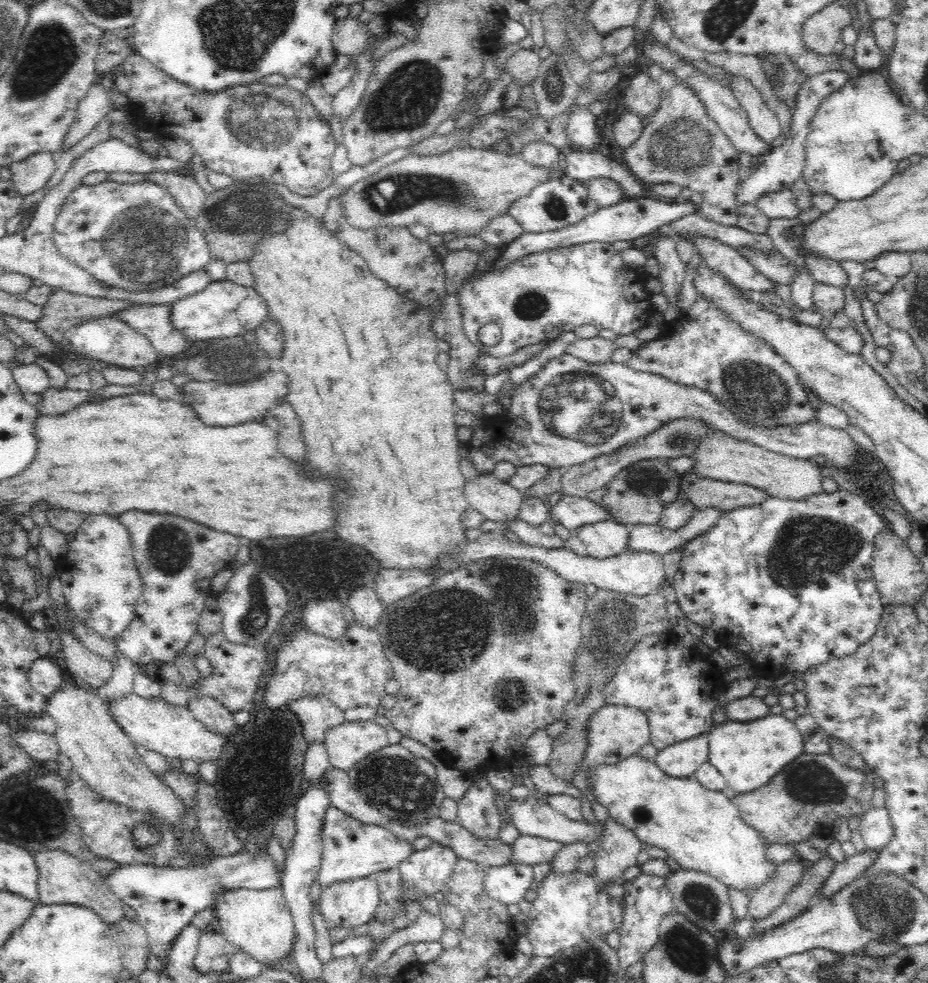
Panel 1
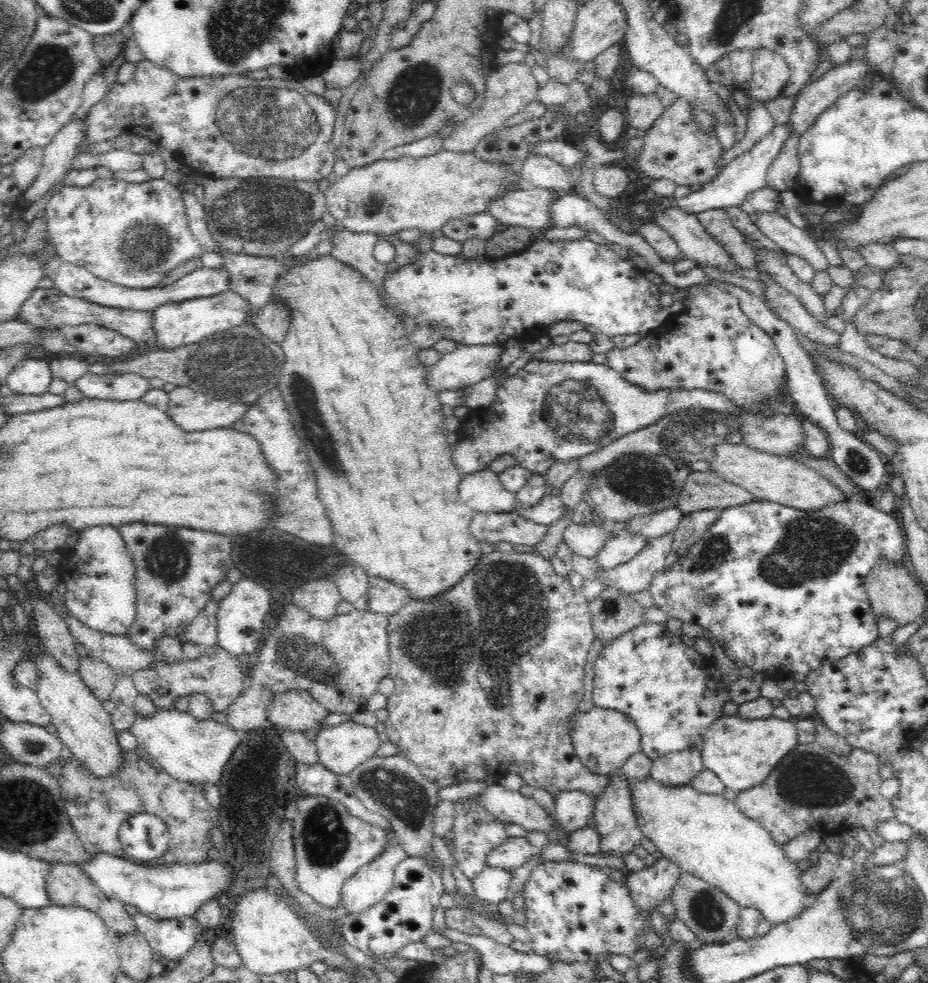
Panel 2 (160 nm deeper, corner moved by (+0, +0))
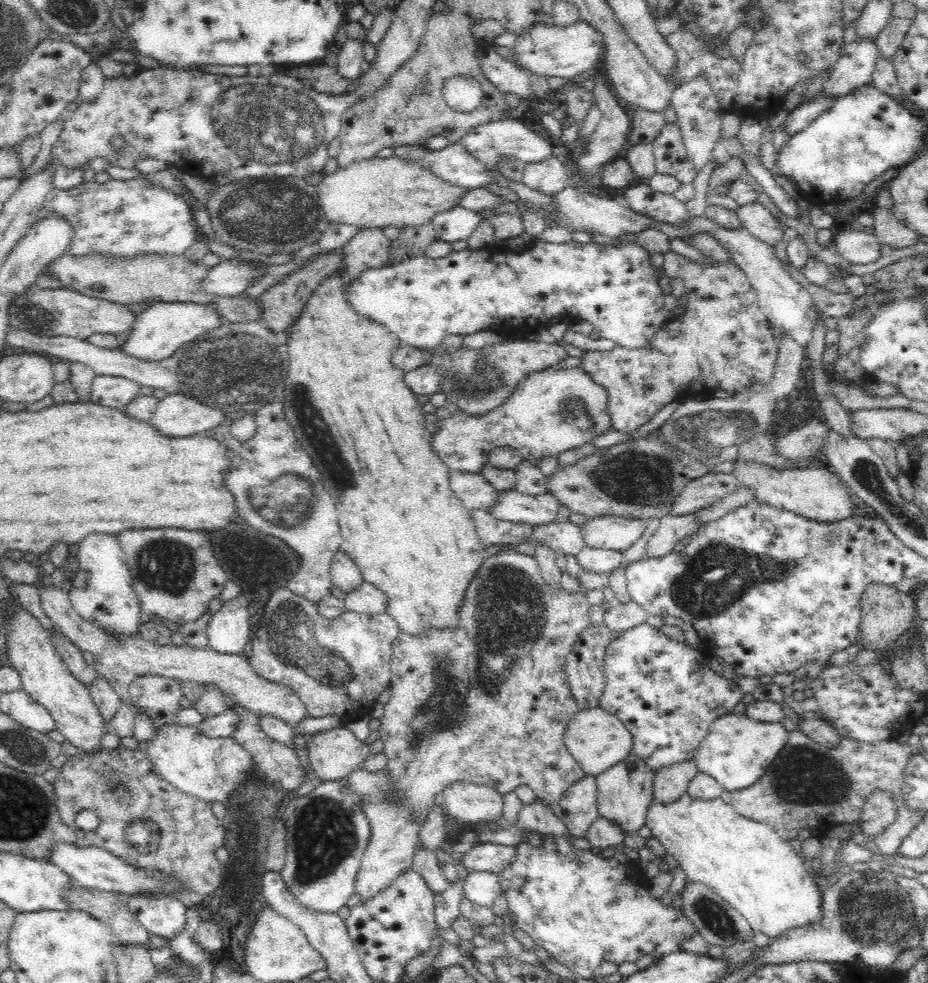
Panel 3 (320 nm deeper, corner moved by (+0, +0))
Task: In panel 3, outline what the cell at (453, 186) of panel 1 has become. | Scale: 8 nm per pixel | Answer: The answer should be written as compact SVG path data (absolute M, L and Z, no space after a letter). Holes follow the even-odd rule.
M395 155L338 167L335 172L326 174L315 187L320 197L320 208L329 222L358 226L360 230L426 224L435 214L456 207L463 194L470 189L454 186L435 176L429 168Z

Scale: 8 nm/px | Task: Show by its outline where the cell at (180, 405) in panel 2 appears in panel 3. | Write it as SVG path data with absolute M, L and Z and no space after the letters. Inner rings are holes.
M167 394L158 401L158 406L149 423L164 436L184 438L203 434L218 426L226 412L210 407L185 394Z

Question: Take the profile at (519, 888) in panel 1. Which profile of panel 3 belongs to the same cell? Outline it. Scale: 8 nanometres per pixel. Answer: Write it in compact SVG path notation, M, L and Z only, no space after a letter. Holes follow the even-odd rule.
M469 872L463 882L463 898L480 906L491 907L501 894L497 873Z

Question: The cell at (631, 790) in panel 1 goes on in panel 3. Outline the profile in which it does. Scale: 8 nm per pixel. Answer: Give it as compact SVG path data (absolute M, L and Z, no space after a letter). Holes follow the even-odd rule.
M687 792L674 802L652 800L648 806L645 824L652 836L678 861L686 873L686 880L709 886L728 904L731 904L749 922L753 932L762 932L772 938L796 928L818 922L821 916L822 896L820 886L810 874L808 862L796 853L776 829L762 822L740 816L731 804L720 797L712 800L692 798Z

